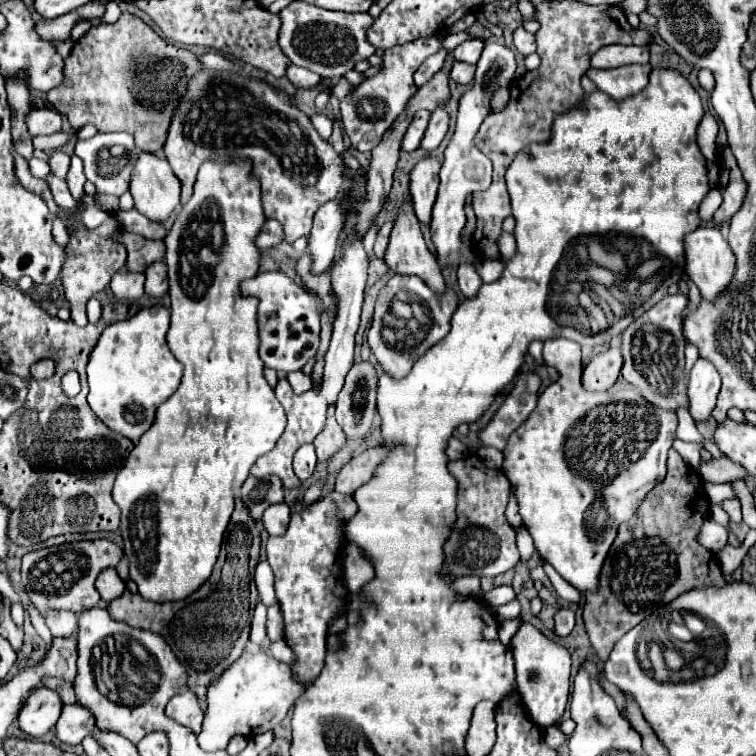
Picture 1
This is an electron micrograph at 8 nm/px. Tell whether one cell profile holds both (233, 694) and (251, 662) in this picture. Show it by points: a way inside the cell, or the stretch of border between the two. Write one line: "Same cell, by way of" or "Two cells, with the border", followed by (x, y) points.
Same cell, by way of (237, 670)

